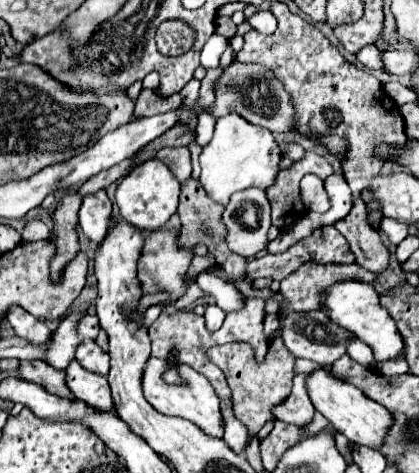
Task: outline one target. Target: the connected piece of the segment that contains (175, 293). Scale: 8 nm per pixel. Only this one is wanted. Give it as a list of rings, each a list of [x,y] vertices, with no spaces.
[[[154,231],[144,241],[144,249],[138,261],[138,279],[142,283],[144,293],[154,293],[162,289],[168,291],[170,297],[180,297],[188,289],[188,283],[184,281],[184,273],[194,255],[190,251],[178,249],[176,243],[178,243],[178,235],[172,231]]]

